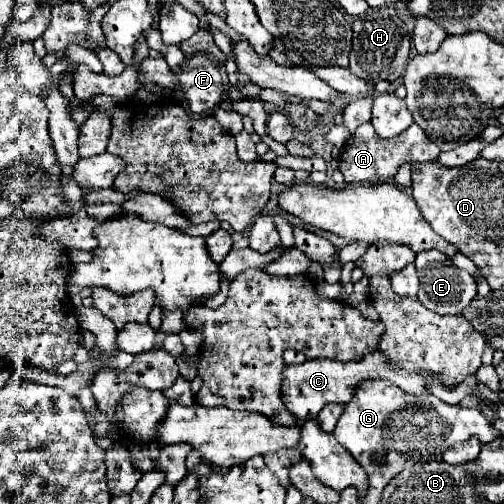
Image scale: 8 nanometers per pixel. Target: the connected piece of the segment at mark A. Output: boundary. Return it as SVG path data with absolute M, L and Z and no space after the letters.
M370 123L370 126L365 124L347 140L341 158L339 158L339 170L345 176L347 184L365 184L365 182L373 182L373 180L381 180L381 178L393 178L397 174L397 168L403 162L429 162L435 160L439 156L439 146L435 142L431 142L427 138L427 134L417 126L409 126L409 130L405 130L403 134L395 136L395 138L379 138L375 134L375 130Z

